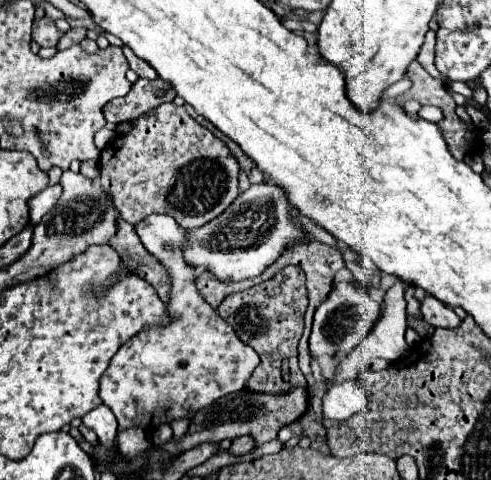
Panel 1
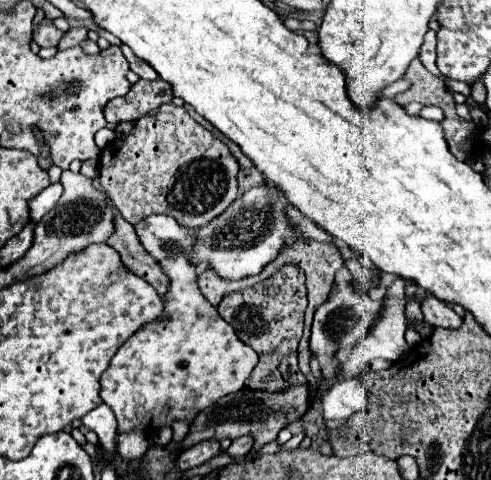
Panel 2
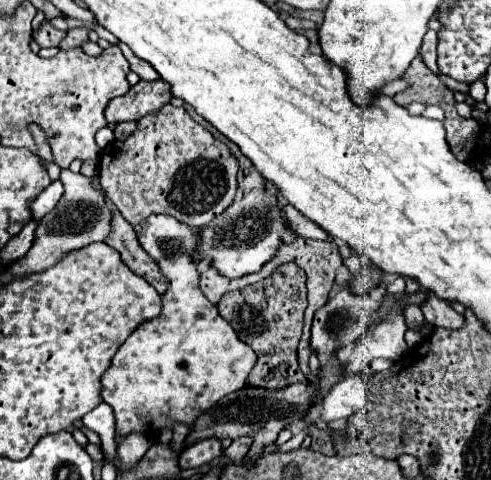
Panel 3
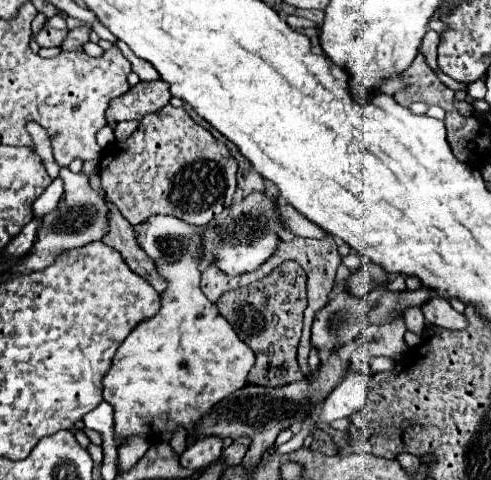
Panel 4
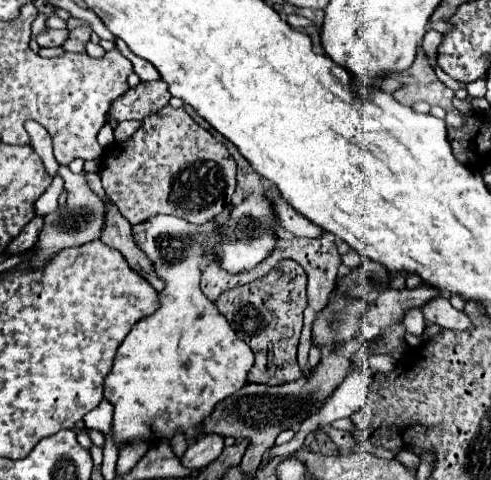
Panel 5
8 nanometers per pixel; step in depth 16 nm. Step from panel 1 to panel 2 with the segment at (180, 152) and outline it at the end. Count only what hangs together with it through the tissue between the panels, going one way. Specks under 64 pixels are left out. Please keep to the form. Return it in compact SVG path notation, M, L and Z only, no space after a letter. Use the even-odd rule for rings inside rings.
M162 104L158 110L136 120L136 128L124 140L114 140L100 154L102 190L130 224L138 224L150 214L168 214L188 228L202 228L234 202L238 190L236 174L238 162L228 146L194 122L184 108L174 104Z

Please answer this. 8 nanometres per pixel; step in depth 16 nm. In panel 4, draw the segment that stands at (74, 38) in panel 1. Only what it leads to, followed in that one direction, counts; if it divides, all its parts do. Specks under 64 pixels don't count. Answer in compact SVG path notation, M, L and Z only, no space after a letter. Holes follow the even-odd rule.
M80 26L68 32L68 38L62 42L62 50L84 50L84 44L90 40L90 28Z

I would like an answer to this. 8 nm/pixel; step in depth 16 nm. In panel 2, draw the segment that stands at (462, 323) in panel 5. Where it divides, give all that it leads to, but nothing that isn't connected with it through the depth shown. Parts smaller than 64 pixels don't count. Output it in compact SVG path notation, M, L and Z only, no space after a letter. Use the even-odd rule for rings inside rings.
M428 294L424 300L422 300L422 314L424 314L424 320L430 324L430 326L442 326L442 328L460 328L464 324L464 318L458 316L450 304L444 304L444 300L438 300L436 296Z

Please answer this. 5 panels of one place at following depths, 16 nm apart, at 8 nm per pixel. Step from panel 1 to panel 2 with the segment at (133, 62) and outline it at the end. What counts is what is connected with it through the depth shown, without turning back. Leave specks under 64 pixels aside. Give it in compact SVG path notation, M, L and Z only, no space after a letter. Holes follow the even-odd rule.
M120 44L120 48L122 48L122 54L126 56L126 60L130 62L130 68L132 68L140 78L144 78L144 80L156 80L156 78L158 78L158 72L156 72L148 62L140 60L126 44Z

